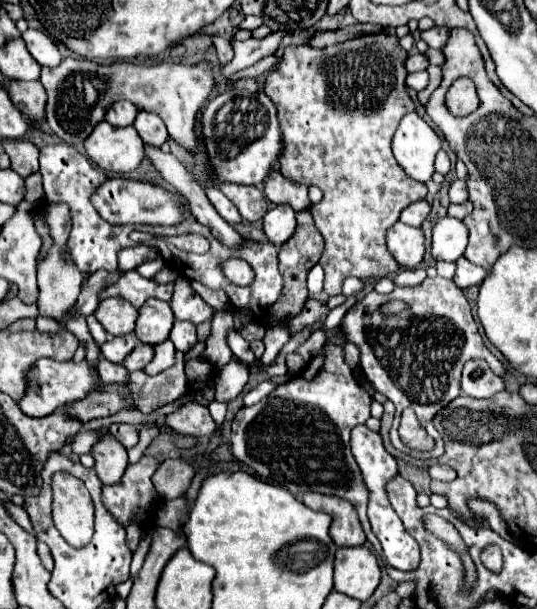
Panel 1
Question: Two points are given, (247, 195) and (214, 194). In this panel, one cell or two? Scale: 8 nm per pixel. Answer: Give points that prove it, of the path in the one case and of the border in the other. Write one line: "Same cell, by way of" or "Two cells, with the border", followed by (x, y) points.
Two cells, with the border (220, 187), (221, 192), (239, 209), (243, 222)

